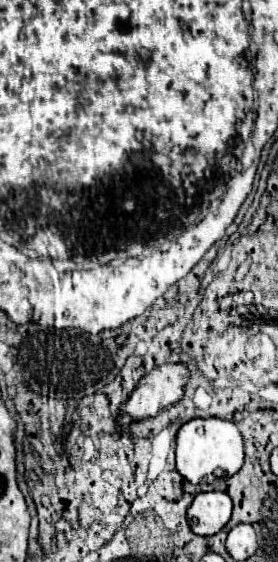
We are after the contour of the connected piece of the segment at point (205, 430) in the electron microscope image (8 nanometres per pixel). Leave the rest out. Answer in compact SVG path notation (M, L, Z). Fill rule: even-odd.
M195 418L183 424L177 432L177 472L191 484L213 482L213 470L225 468L229 476L237 474L243 466L243 438L239 428L221 418Z

